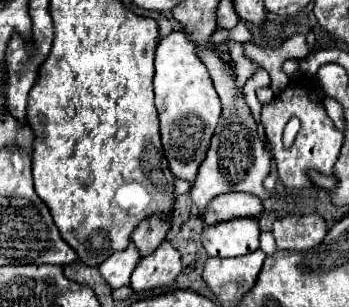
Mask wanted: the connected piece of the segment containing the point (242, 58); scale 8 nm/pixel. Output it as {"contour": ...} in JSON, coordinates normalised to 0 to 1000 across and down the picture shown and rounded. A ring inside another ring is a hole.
{"contour":[[[653,134],[648,140],[653,153],[659,153],[659,179],[665,179],[665,199],[676,205],[676,231],[682,231],[682,257],[693,264],[693,270],[705,270],[739,225],[745,225],[745,212],[734,205],[734,199],[722,199],[722,192],[711,192],[705,179],[699,179],[699,153],[688,147],[688,140],[670,140],[670,134]]]}

